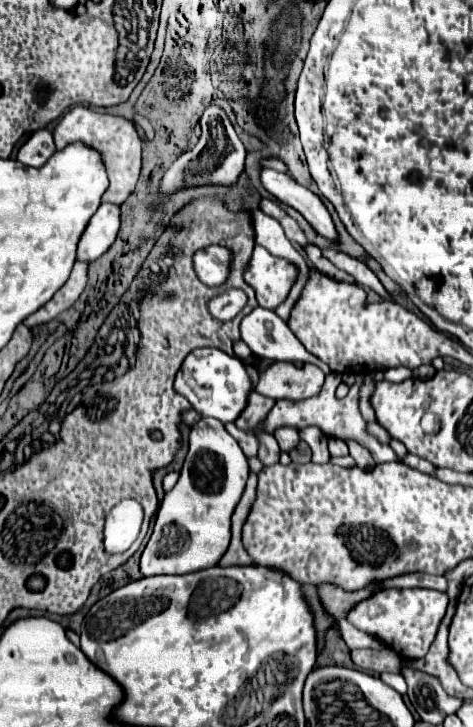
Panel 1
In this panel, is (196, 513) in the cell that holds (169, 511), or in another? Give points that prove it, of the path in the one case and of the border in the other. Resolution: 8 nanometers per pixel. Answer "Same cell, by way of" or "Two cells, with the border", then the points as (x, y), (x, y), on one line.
Same cell, by way of (196, 502)

